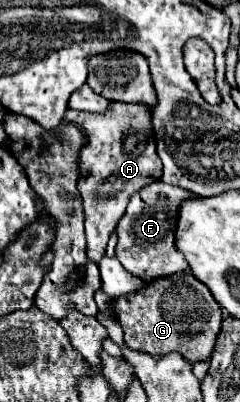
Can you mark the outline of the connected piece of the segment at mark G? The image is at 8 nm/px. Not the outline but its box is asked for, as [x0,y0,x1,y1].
[111,270,221,364]

